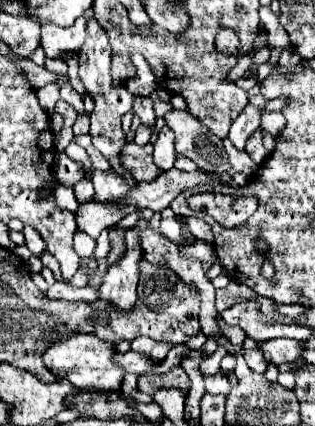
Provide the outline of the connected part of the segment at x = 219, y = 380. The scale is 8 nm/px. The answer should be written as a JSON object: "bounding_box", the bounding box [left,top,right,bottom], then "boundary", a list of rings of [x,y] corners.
{"bounding_box":[205,372,231,395],"boundary":[[[217,372],[215,376],[205,376],[205,390],[211,395],[225,395],[230,393],[231,386],[229,380],[225,378],[223,372]]]}

